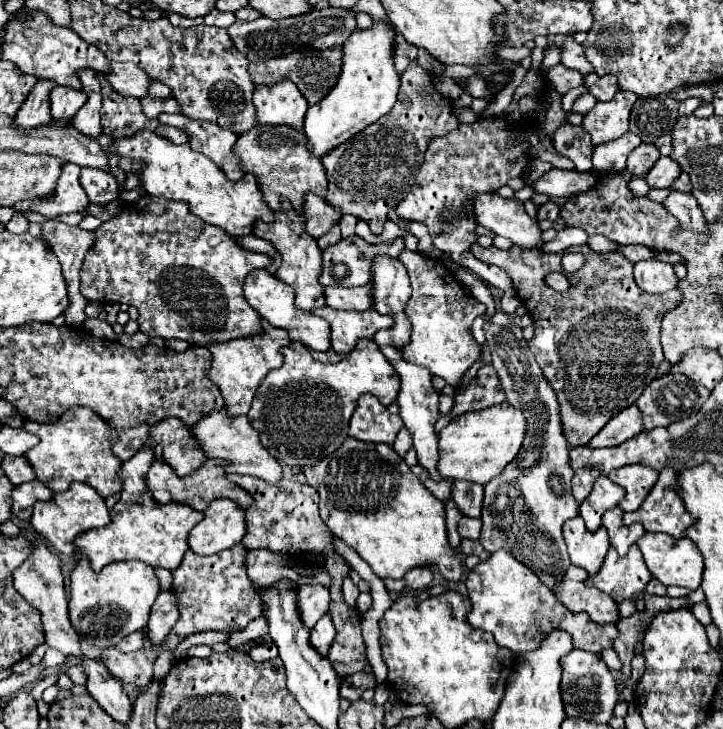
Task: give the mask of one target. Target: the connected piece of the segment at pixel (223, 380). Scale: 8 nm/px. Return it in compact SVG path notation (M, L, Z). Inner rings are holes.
M262 319L262 325L264 325L264 335L240 337L236 341L208 347L212 353L212 365L208 369L208 377L218 385L220 393L226 401L226 411L232 417L246 415L250 411L250 403L254 399L256 389L260 387L260 383L268 371L278 369L282 365L284 357L282 357L280 349L290 343L288 333L284 333L284 329L276 329L274 325L268 325L268 321L264 321L264 319Z

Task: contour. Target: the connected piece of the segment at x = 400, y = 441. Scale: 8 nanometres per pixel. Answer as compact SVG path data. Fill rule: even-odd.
M402 427L400 429L400 433L398 433L398 437L396 437L396 441L394 441L394 449L404 457L406 455L406 451L412 447L412 437L410 437L410 433L408 433L408 429L406 427Z

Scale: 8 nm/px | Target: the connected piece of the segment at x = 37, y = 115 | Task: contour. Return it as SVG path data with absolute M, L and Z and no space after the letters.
M38 81L34 85L34 89L30 91L30 95L26 97L24 105L20 107L20 111L14 117L14 123L26 129L32 127L40 127L52 121L52 113L50 113L50 91L56 87L54 81Z

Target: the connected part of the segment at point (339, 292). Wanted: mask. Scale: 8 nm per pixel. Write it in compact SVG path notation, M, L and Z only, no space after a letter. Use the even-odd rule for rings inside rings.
M362 285L362 287L326 287L324 289L326 301L332 309L346 309L346 311L366 311L374 307L374 297L372 297L372 287Z

